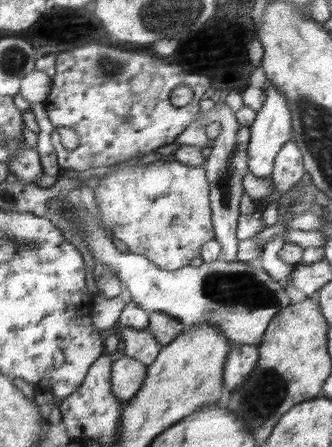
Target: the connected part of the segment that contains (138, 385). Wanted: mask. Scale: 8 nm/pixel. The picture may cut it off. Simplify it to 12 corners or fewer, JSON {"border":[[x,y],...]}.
{"border":[[124,355],[115,361],[113,393],[126,403],[143,390],[149,366]]}

